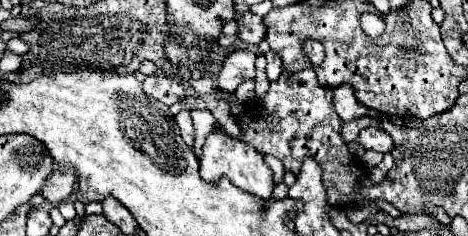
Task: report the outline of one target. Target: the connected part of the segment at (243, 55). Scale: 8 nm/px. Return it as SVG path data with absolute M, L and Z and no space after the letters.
M234 50L226 56L220 74L218 74L218 88L226 92L234 92L238 84L254 78L254 60L256 54L250 50Z

